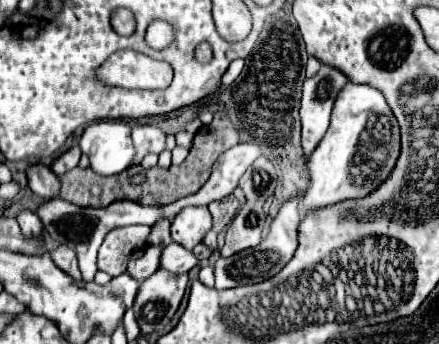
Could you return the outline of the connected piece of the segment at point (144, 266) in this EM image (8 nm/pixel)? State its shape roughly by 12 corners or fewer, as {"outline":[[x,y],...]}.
{"outline":[[150,245],[128,273],[144,281],[160,267],[164,245]]}

